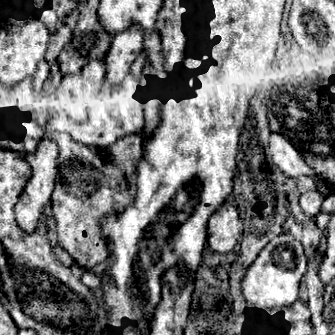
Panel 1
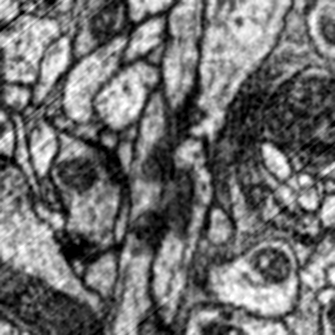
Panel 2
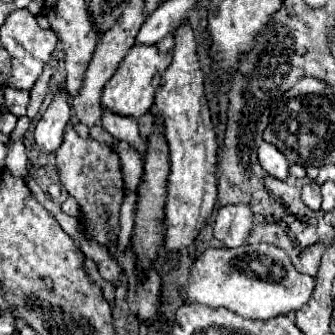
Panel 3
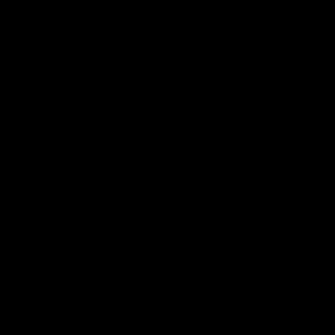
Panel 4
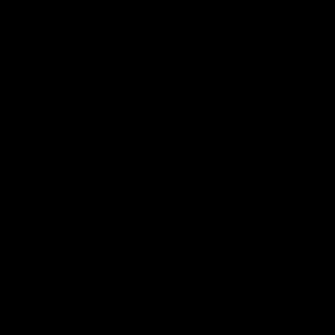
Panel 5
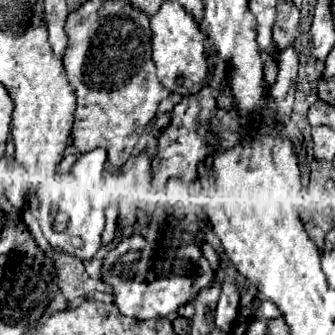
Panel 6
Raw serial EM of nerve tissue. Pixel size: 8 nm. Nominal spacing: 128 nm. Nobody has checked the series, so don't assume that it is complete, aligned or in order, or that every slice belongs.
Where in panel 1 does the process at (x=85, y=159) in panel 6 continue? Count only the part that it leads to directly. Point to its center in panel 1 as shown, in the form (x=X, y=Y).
(x=284, y=156)

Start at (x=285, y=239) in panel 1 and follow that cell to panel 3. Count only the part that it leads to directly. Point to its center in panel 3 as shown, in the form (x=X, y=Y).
(x=257, y=282)

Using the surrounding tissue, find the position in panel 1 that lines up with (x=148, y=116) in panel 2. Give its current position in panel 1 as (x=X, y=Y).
(x=155, y=112)

